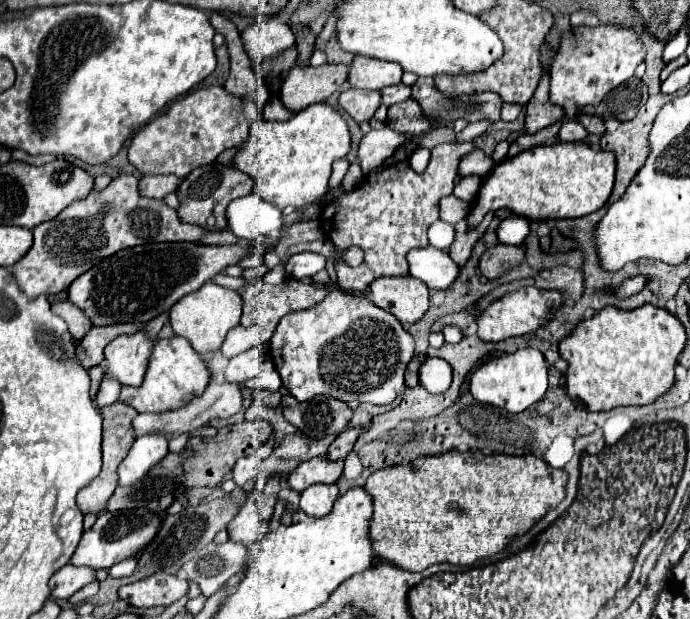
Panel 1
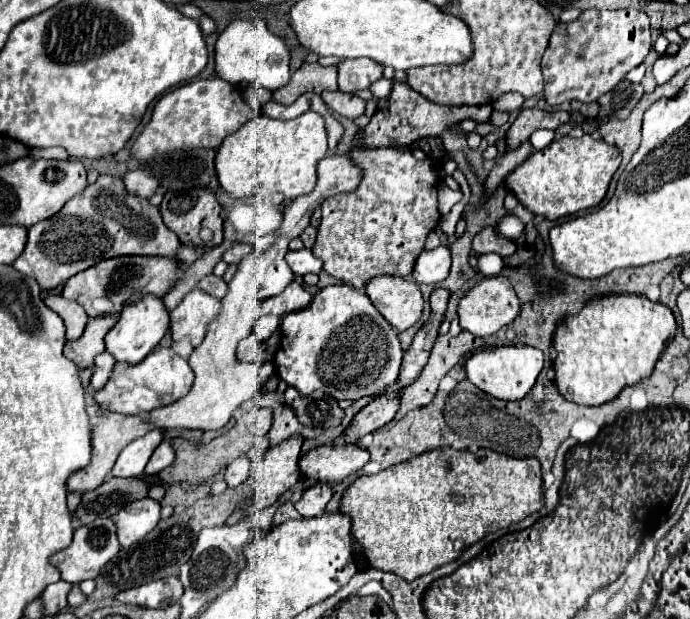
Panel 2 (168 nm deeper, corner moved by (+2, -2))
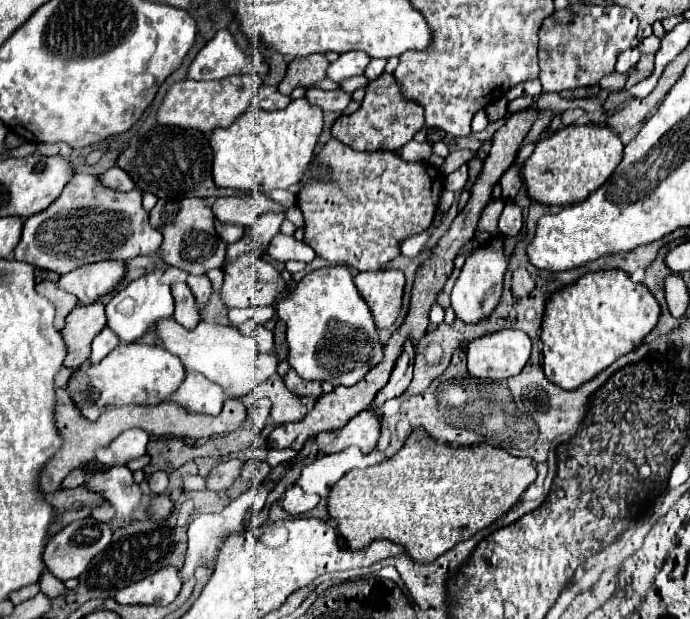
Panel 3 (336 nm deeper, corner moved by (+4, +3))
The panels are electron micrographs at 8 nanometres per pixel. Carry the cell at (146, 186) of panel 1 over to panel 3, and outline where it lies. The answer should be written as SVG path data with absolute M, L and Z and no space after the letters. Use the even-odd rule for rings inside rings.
M111 167L105 173L101 173L99 181L103 181L103 185L107 185L109 189L115 189L115 191L131 191L131 189L135 189L135 183L131 181L131 177L119 167Z

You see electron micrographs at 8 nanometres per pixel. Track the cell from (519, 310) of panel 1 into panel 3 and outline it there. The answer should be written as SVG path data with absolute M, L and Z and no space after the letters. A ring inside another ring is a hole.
M503 237L491 239L487 245L477 247L467 259L451 291L451 307L455 315L465 323L479 323L485 319L499 303L503 291L503 275L507 271L507 257L503 253Z

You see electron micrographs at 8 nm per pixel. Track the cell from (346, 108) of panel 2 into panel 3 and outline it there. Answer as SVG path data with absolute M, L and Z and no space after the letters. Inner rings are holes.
M307 89L307 95L305 99L311 103L311 105L317 105L319 109L323 111L337 111L337 113L343 113L343 109L349 105L351 101L351 95L347 95L345 91L321 91L321 89Z

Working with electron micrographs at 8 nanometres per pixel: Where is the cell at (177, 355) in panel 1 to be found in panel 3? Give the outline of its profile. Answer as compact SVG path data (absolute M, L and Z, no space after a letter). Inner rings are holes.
M135 343L135 345L117 345L101 363L73 371L73 375L67 383L67 391L69 391L69 397L75 403L75 407L79 411L83 411L83 417L87 417L89 421L97 421L103 407L123 407L123 405L133 405L133 403L157 405L161 401L167 401L179 389L183 379L185 379L185 369L183 369L183 363L179 361L179 357L175 357L173 353L169 353L167 349L163 349L159 345Z

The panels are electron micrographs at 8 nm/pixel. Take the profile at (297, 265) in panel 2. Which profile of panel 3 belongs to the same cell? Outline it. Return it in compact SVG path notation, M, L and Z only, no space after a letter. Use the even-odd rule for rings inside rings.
M277 233L269 245L267 253L277 261L303 261L311 263L315 259L315 251L305 245L305 241L297 241L293 235Z

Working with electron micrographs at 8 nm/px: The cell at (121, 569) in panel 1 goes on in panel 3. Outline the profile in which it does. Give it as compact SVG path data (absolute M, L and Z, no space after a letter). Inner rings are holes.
M105 465L101 471L95 471L85 485L87 489L95 489L95 493L103 493L103 497L115 505L115 519L125 519L125 525L133 523L131 513L141 501L141 489L133 483L133 475L125 465Z

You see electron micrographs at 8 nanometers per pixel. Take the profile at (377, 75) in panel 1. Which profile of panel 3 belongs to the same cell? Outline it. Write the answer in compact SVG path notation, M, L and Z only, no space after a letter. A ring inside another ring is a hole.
M351 51L351 53L343 53L339 55L337 61L329 63L327 67L327 77L331 81L343 81L355 75L363 75L367 63L371 61L371 57L367 57L367 53L359 53L359 51Z

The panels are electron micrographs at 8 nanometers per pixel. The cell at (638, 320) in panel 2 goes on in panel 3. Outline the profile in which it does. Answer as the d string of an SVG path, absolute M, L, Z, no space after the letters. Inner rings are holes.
M621 269L587 273L583 279L557 289L547 297L541 323L545 377L563 389L577 389L615 359L631 353L635 343L641 343L657 325L659 315L661 309L651 291L643 283L633 283Z

